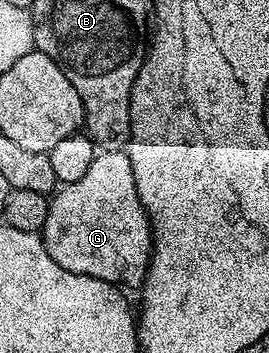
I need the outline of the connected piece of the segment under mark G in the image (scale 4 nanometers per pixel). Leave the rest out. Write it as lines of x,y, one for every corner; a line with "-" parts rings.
98,152
83,179
70,185
61,185
52,194
47,223
41,228
40,237
45,241
48,254
66,271
105,280
118,287
144,285
153,254
153,230
149,228
149,214
145,212
139,191
135,187
135,171
131,171
128,152

